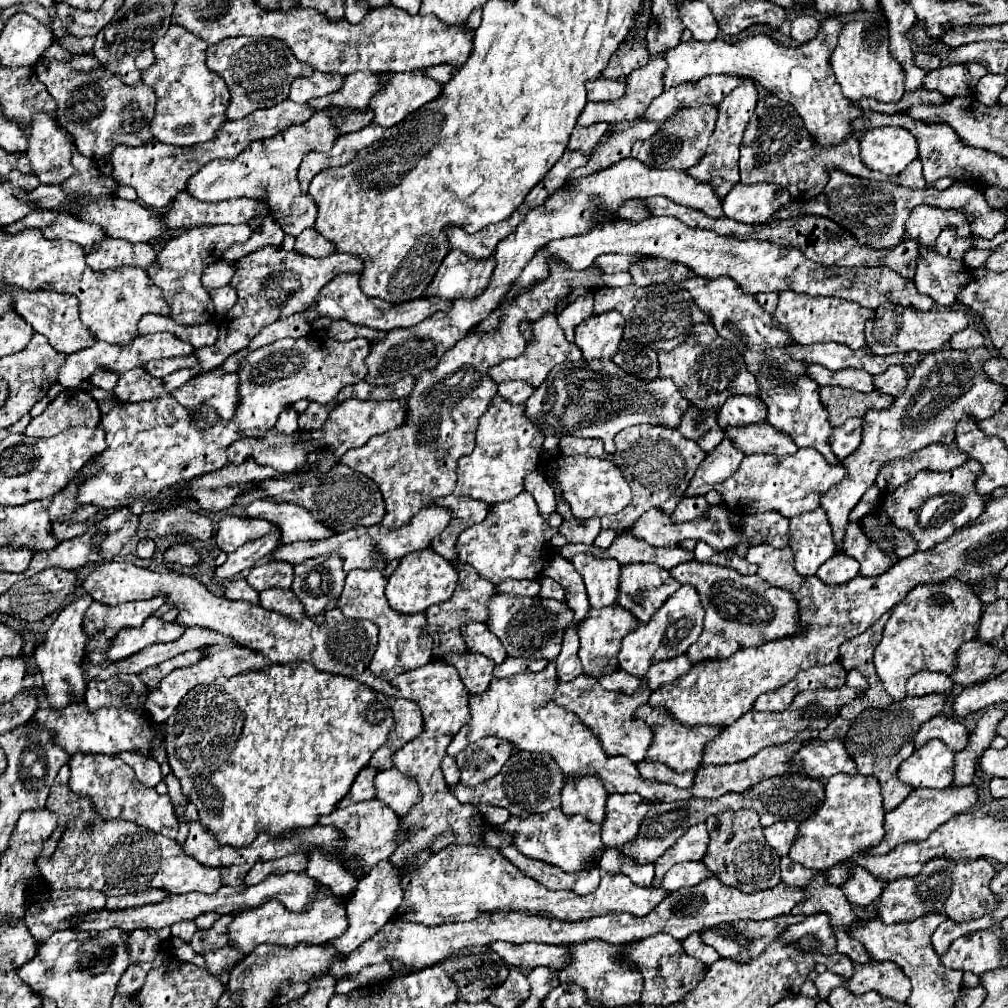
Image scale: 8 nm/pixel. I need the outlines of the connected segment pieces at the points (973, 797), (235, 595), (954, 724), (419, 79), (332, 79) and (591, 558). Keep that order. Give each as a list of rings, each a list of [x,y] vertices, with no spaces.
[[[961,785],[961,787],[947,787],[947,789],[915,789],[897,809],[885,815],[885,839],[879,843],[879,847],[871,847],[867,853],[887,853],[895,849],[899,843],[907,841],[923,841],[923,837],[929,837],[931,831],[935,831],[939,825],[949,821],[951,817],[969,811],[977,803],[977,789],[973,785]]]
[[[235,579],[235,581],[229,581],[225,591],[223,591],[223,597],[225,599],[235,599],[235,601],[249,601],[249,603],[259,603],[259,593],[255,589],[251,589],[247,585],[245,579]]]
[[[937,715],[919,727],[919,731],[915,735],[915,747],[919,749],[921,745],[925,745],[931,739],[941,739],[953,751],[961,751],[961,749],[965,749],[967,741],[969,741],[969,731],[957,719]]]
[[[393,73],[387,85],[371,99],[371,109],[375,109],[375,121],[381,127],[393,127],[409,113],[417,111],[425,103],[435,101],[443,93],[443,85],[425,75],[415,73]]]
[[[317,73],[311,77],[299,77],[291,85],[289,99],[297,103],[305,103],[309,99],[317,99],[329,93],[335,93],[343,87],[343,77],[331,73]]]
[[[579,553],[571,557],[571,563],[585,581],[589,603],[593,609],[601,609],[615,603],[621,575],[619,561],[601,559],[591,553]]]

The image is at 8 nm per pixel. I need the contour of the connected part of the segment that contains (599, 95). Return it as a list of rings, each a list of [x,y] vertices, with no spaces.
[[[595,79],[595,81],[587,81],[585,87],[589,101],[615,101],[625,93],[625,81]]]

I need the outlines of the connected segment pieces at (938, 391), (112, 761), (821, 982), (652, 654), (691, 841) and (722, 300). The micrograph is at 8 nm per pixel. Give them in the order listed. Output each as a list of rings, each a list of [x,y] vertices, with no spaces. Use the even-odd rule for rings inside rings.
[[[985,347],[971,351],[945,349],[929,353],[917,365],[915,373],[909,377],[905,393],[895,399],[895,405],[891,409],[871,409],[871,413],[863,417],[863,441],[859,449],[855,449],[855,453],[843,459],[849,475],[845,475],[839,485],[833,485],[821,497],[821,507],[827,513],[827,521],[833,529],[833,541],[837,545],[837,551],[841,551],[851,509],[875,483],[879,469],[885,463],[907,457],[909,453],[919,451],[931,443],[951,443],[955,437],[955,425],[965,415],[973,415],[975,419],[987,419],[1001,409],[1001,405],[1007,401],[1007,393],[1003,393],[999,385],[985,377],[983,363],[987,359],[989,353]]]
[[[75,753],[69,761],[69,769],[71,769],[69,787],[83,797],[91,797],[93,805],[99,809],[103,817],[129,819],[155,833],[175,839],[177,821],[175,821],[175,811],[173,811],[169,795],[159,795],[155,789],[145,787],[135,777],[135,771],[123,759],[113,755]]]
[[[825,971],[823,975],[817,975],[815,985],[817,985],[817,989],[819,989],[821,999],[825,999],[825,997],[829,995],[829,991],[831,991],[831,989],[835,989],[835,987],[839,987],[839,985],[841,985],[841,979],[839,979],[835,973]]]
[[[683,585],[679,591],[675,591],[675,595],[671,595],[665,601],[665,605],[659,611],[651,615],[647,623],[639,623],[637,629],[633,629],[627,637],[623,637],[623,643],[619,647],[619,657],[621,657],[619,667],[641,679],[653,663],[685,653],[689,645],[693,645],[703,631],[703,615],[705,609],[699,601],[697,591],[691,585]]]
[[[697,823],[689,827],[657,861],[655,861],[655,881],[653,885],[659,887],[665,873],[683,861],[701,861],[705,857],[709,845],[709,833],[705,823]]]
[[[693,277],[683,281],[681,287],[693,295],[697,307],[711,317],[715,331],[737,347],[747,363],[747,369],[755,373],[755,379],[759,383],[759,397],[769,407],[767,421],[775,429],[787,433],[797,447],[813,447],[829,463],[839,463],[827,445],[827,437],[831,435],[833,427],[829,425],[827,409],[819,399],[819,385],[807,377],[807,363],[791,359],[787,351],[771,351],[793,345],[795,341],[791,335],[779,327],[773,327],[771,315],[755,301],[755,297],[747,297],[747,293],[743,293],[739,285],[735,285],[735,281],[729,277],[719,277],[715,281]]]

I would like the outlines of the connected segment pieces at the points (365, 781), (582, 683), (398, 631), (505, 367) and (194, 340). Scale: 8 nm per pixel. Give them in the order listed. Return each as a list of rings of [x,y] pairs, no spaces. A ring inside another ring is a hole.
[[[371,767],[363,769],[363,773],[359,773],[359,777],[355,779],[355,785],[351,787],[351,793],[347,793],[347,797],[343,797],[343,801],[339,801],[339,807],[375,799],[375,787],[373,787],[375,775],[377,775],[375,769],[371,769]]]
[[[579,675],[577,679],[573,679],[569,683],[559,683],[559,687],[555,691],[555,703],[569,709],[571,713],[575,713],[595,733],[595,737],[599,739],[599,743],[607,755],[613,755],[613,757],[623,755],[623,757],[631,759],[633,763],[639,763],[641,759],[645,759],[647,749],[653,743],[653,729],[643,721],[635,721],[633,711],[639,705],[647,703],[649,695],[651,695],[651,689],[639,689],[631,695],[607,691],[597,683],[595,677]]]
[[[385,563],[375,565],[375,569],[355,569],[347,575],[345,579],[345,589],[339,597],[339,609],[351,617],[351,619],[369,619],[379,627],[379,643],[377,643],[377,651],[375,657],[371,661],[371,671],[383,679],[383,681],[391,681],[395,675],[423,667],[431,661],[431,645],[433,639],[427,633],[427,619],[425,613],[417,613],[417,615],[403,615],[397,613],[395,609],[389,607],[387,597],[385,597],[385,583],[387,579],[383,577],[383,569]]]
[[[545,313],[541,319],[531,321],[531,329],[533,329],[533,339],[527,345],[523,355],[519,355],[517,359],[505,359],[499,365],[493,365],[493,369],[489,371],[489,377],[493,381],[503,383],[503,381],[509,381],[509,379],[521,379],[521,381],[527,381],[529,385],[539,387],[543,383],[543,379],[547,377],[547,373],[555,365],[559,365],[563,361],[577,361],[577,359],[581,359],[581,349],[575,343],[569,343],[565,339],[563,329],[559,327],[555,313]]]
[[[203,323],[203,325],[191,325],[189,343],[199,349],[205,345],[213,345],[217,341],[217,325],[215,323]]]

